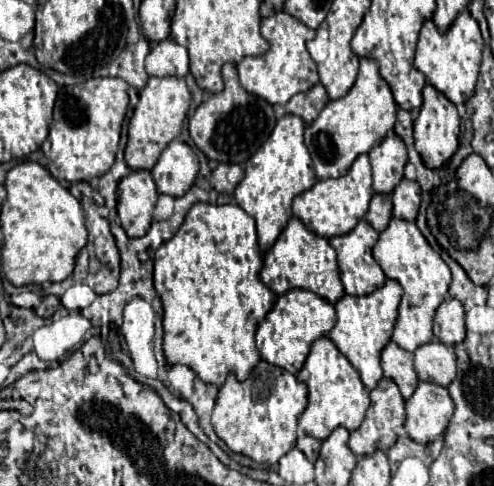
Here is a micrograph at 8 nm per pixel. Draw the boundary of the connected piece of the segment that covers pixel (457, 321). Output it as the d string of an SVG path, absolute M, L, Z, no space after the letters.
M447 298L435 314L433 334L445 346L455 346L465 340L465 310L459 300Z

